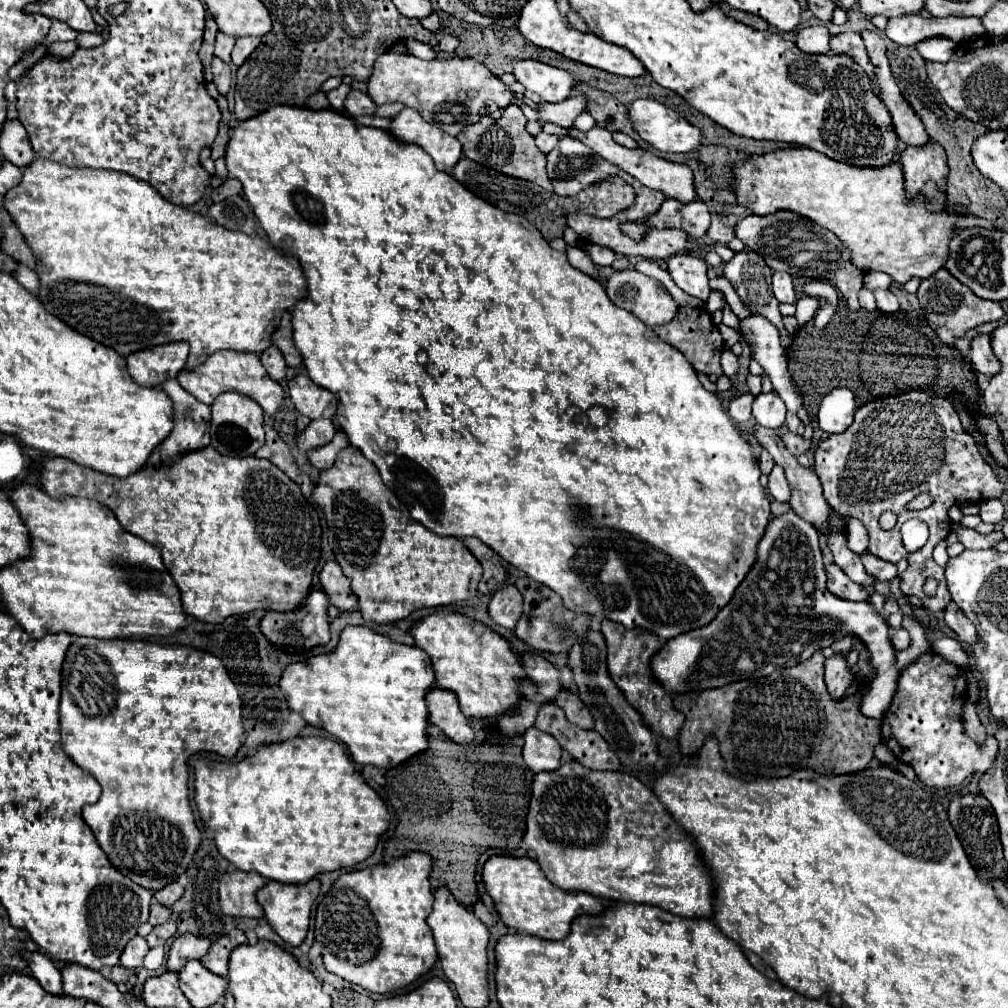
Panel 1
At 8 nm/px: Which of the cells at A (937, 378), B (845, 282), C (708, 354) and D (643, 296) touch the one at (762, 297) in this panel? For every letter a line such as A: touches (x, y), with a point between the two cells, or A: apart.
A: touches (791, 343)
B: touches (762, 257)
C: apart
D: apart

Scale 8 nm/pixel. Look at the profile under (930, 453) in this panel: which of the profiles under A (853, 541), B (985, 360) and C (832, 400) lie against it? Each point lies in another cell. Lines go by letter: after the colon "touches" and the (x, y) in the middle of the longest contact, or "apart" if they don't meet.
A: touches (863, 526)
B: apart
C: touches (848, 426)

